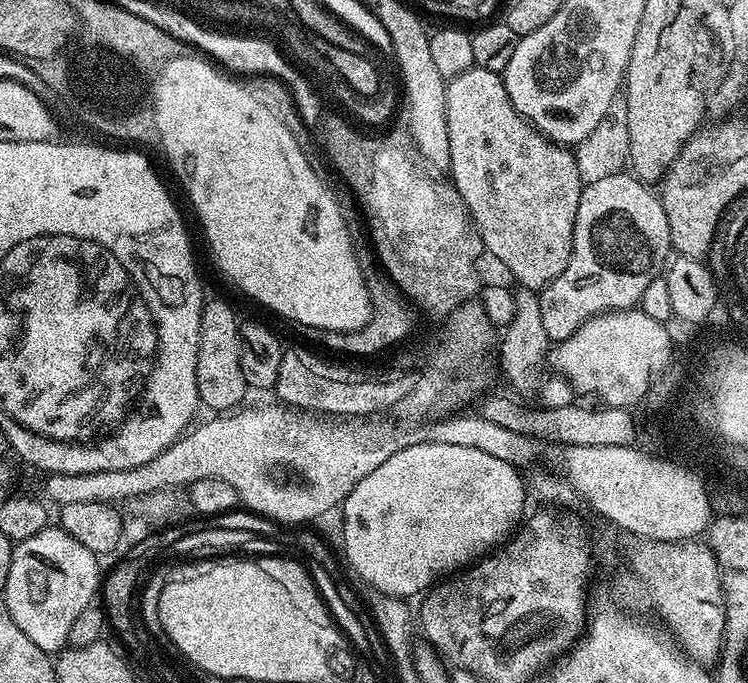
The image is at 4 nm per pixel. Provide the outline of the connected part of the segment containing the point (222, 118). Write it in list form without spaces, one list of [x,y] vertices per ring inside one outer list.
[[[199,55],[188,58],[178,58],[176,61],[168,61],[159,69],[156,85],[151,85],[150,92],[154,97],[156,130],[158,144],[164,147],[172,168],[176,171],[178,179],[184,183],[188,191],[188,200],[196,207],[196,216],[204,227],[204,236],[216,255],[216,264],[245,292],[253,296],[260,304],[265,304],[272,312],[293,320],[296,324],[305,324],[308,328],[318,328],[321,333],[330,331],[356,331],[366,326],[372,316],[372,304],[370,294],[367,292],[367,284],[363,280],[362,270],[359,268],[356,250],[352,245],[350,234],[347,232],[345,209],[340,209],[336,196],[320,181],[318,173],[312,169],[306,153],[300,149],[301,141],[291,137],[285,132],[277,120],[268,115],[268,111],[256,104],[252,97],[244,95],[244,92],[229,84],[231,75],[225,74],[219,67],[211,68],[206,61],[200,60]]]

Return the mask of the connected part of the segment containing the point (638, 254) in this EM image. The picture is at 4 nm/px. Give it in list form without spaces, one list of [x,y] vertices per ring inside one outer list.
[[[615,173],[613,177],[599,179],[598,182],[584,185],[584,192],[580,195],[580,201],[578,202],[578,214],[574,218],[574,242],[572,243],[570,262],[566,262],[566,270],[562,270],[562,274],[558,274],[558,278],[551,280],[539,293],[540,305],[542,306],[542,326],[546,330],[549,341],[559,342],[570,338],[587,320],[592,320],[595,316],[601,316],[604,312],[622,312],[635,309],[640,303],[646,286],[650,286],[650,282],[654,282],[654,278],[665,271],[672,248],[670,222],[666,222],[666,210],[659,195],[653,189],[651,192],[648,188],[651,187],[645,181],[636,179],[635,175],[625,173]]]

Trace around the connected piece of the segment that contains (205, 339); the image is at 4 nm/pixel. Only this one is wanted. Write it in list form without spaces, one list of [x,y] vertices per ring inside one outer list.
[[[209,299],[202,310],[202,326],[198,342],[198,394],[201,405],[213,408],[213,413],[224,414],[236,410],[245,403],[244,395],[250,392],[246,378],[242,374],[240,357],[241,321],[236,321],[236,312],[224,300]]]

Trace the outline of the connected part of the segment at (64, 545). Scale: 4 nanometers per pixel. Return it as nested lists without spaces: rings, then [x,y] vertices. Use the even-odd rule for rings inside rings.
[[[59,526],[38,530],[34,538],[19,541],[12,549],[10,578],[2,589],[2,602],[14,623],[34,646],[56,654],[67,645],[70,626],[97,599],[102,585],[102,569],[97,553],[86,550]]]

